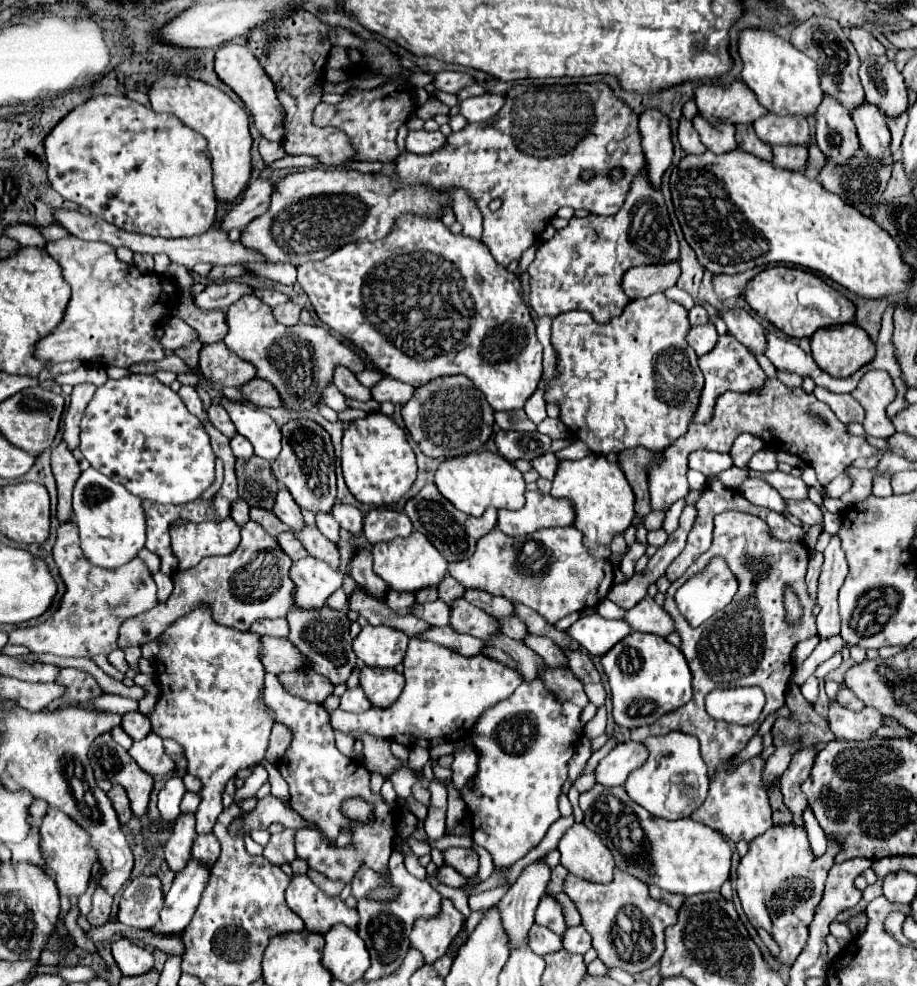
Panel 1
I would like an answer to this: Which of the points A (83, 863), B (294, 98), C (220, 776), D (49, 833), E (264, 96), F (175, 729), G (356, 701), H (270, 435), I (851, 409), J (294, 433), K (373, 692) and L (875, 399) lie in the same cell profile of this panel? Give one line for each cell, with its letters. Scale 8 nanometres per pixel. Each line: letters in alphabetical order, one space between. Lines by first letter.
A D
B
C F
E
G
H
I
J
K
L

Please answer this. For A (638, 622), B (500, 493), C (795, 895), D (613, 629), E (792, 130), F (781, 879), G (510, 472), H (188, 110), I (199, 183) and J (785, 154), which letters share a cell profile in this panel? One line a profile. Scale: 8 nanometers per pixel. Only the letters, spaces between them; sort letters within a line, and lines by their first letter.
A
B G
C F
D
E
H
I
J

